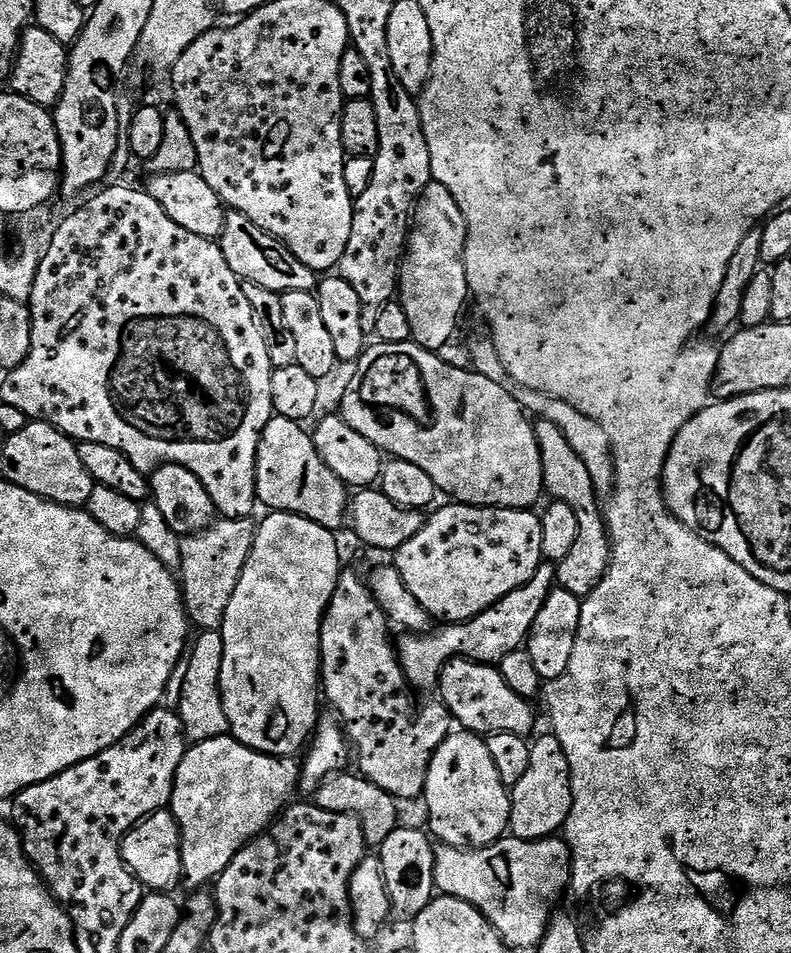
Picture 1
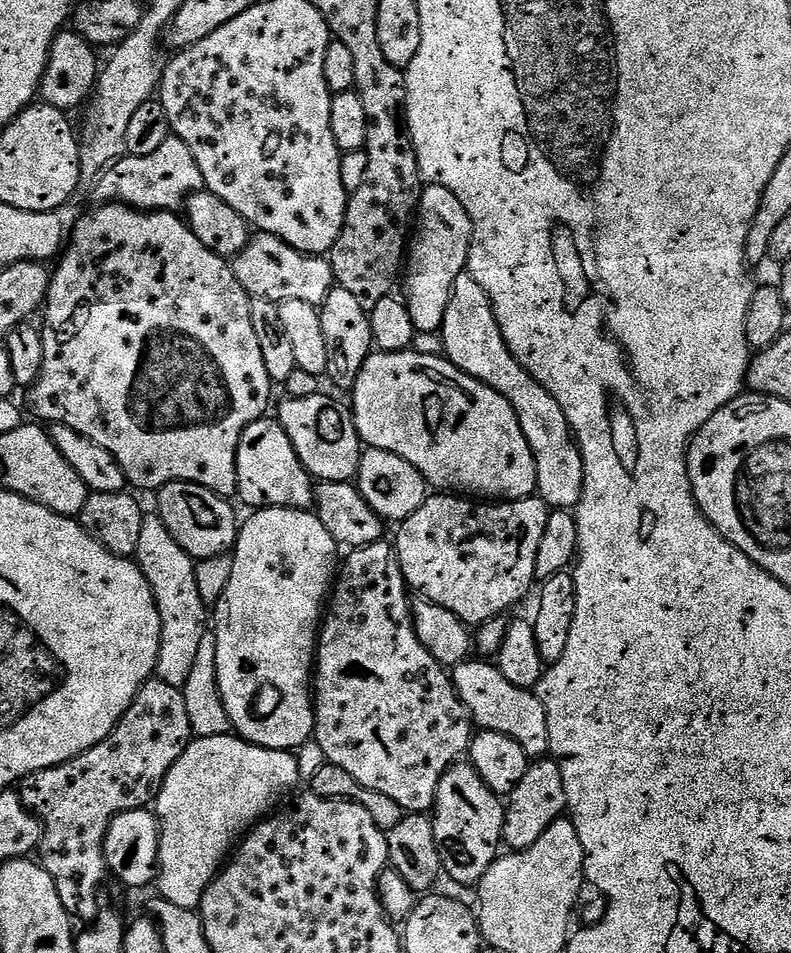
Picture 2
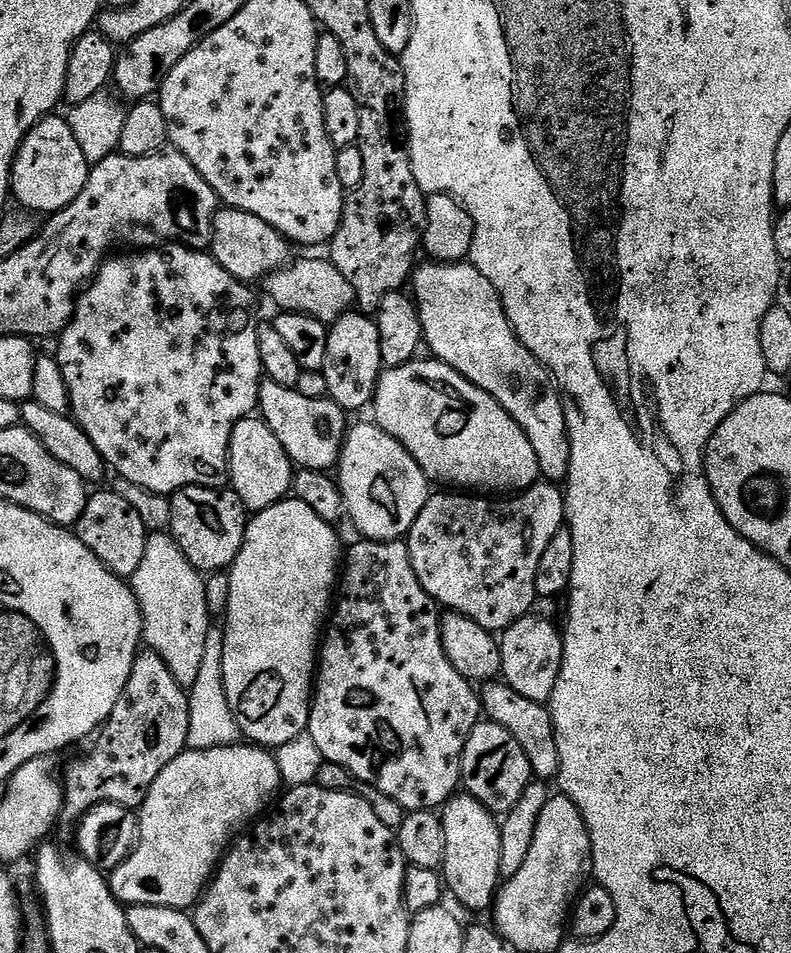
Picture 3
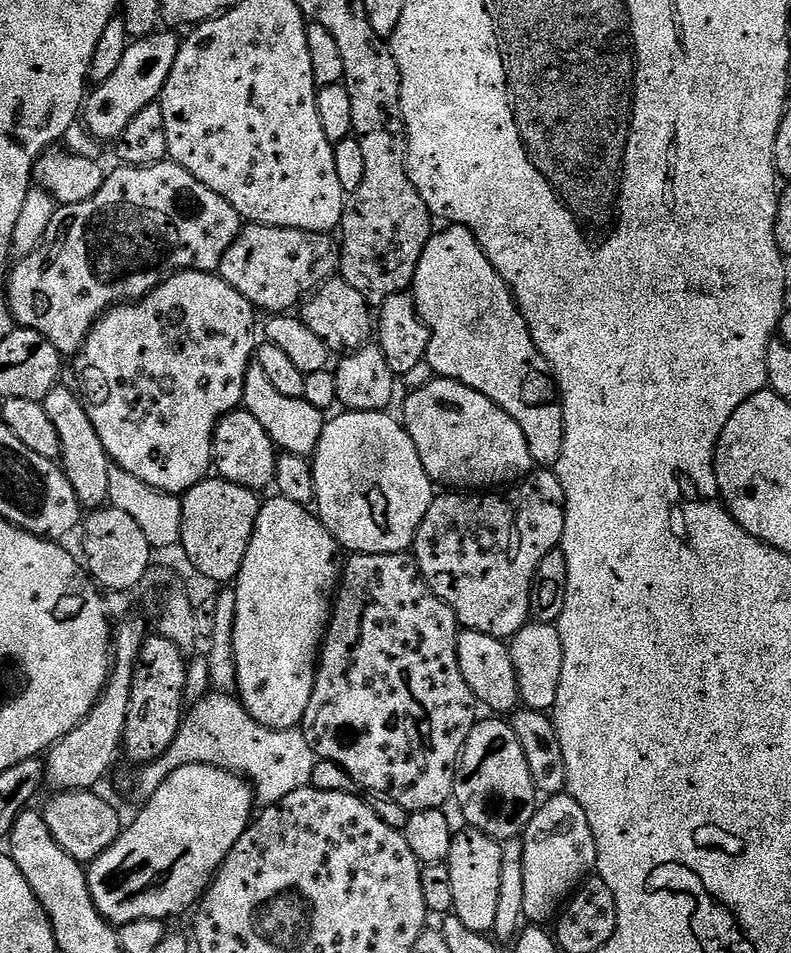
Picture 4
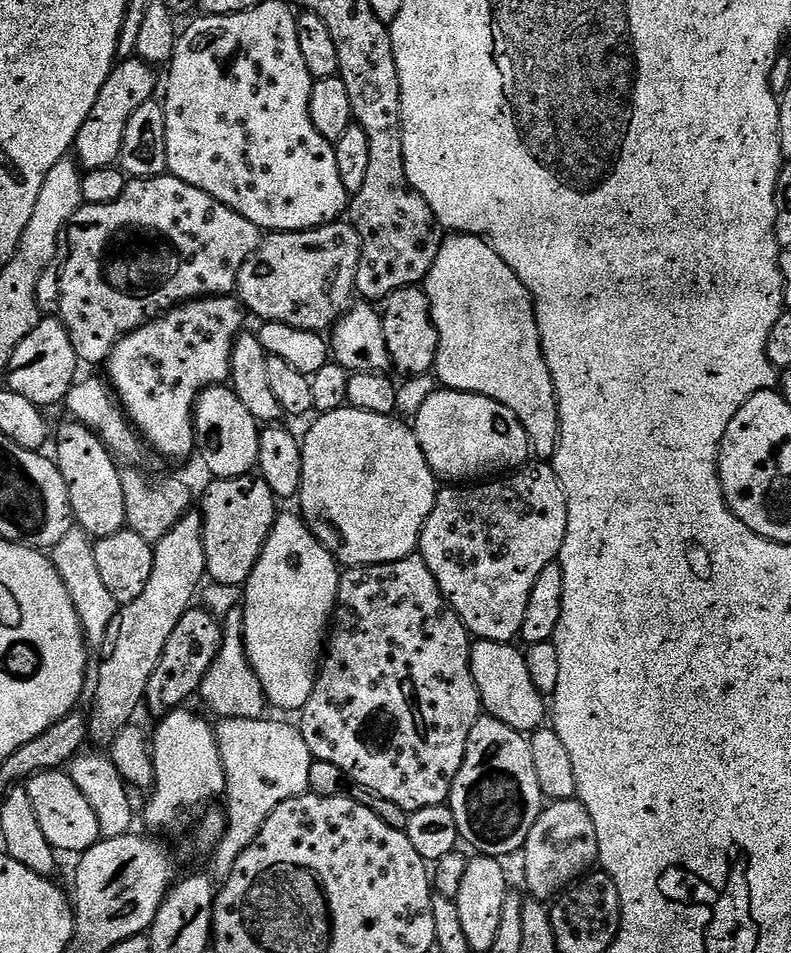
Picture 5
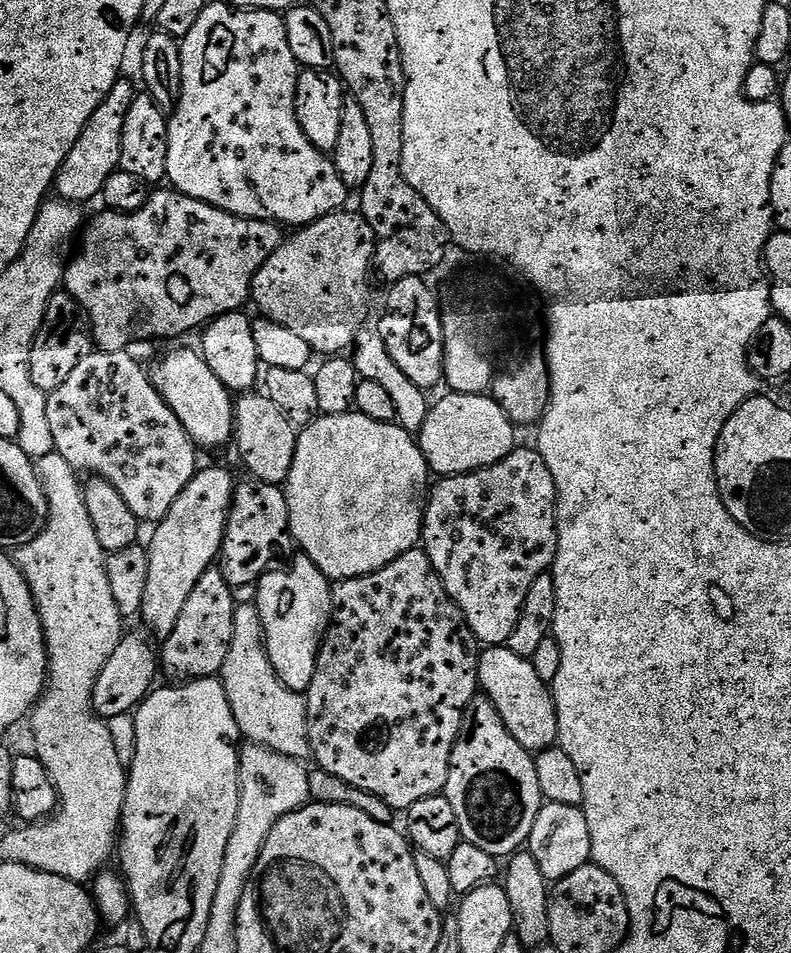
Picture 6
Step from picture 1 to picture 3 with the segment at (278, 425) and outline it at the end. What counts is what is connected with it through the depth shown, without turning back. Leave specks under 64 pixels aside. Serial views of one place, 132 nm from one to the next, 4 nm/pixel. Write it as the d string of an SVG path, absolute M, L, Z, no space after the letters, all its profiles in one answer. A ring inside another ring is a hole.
M245 418L234 426L228 447L230 488L244 503L249 513L255 514L285 499L294 488L294 465L282 442L274 438L274 430L263 418Z

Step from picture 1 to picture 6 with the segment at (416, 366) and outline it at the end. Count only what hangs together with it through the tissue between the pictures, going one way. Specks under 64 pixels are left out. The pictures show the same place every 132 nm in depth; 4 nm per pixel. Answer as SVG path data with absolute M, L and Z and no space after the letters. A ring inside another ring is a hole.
M452 392L433 403L428 417L418 434L418 443L424 452L429 469L437 477L464 476L502 462L517 447L517 425L512 423L502 406L491 395Z

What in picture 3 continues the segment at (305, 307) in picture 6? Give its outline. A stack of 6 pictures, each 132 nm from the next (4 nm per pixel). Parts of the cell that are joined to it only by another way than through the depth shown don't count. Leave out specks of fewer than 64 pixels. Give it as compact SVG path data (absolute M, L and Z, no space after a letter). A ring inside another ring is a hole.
M221 207L214 220L210 254L236 280L241 282L263 281L293 259L293 245L274 226L246 214L246 210Z

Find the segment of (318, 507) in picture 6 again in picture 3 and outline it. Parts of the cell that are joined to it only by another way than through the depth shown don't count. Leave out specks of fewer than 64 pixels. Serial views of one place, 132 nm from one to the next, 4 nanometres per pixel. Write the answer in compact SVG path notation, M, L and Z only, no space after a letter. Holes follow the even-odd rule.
M369 422L369 424L355 424L349 427L344 438L344 449L340 452L340 463L338 465L338 487L340 489L340 497L344 499L344 510L347 519L352 519L354 527L360 531L359 535L365 540L399 540L407 537L408 531L414 526L414 522L418 518L418 514L422 514L422 506L426 506L430 495L430 481L428 476L420 469L418 462L406 450L406 446L402 446L402 442L398 442L396 438L390 434L386 434L386 430L382 430L379 424Z

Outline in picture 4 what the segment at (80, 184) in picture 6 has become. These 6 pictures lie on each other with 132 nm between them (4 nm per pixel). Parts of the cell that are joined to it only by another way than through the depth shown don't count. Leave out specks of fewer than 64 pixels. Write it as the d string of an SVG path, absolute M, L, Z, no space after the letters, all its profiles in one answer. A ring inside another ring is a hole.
M157 30L151 36L142 36L129 43L114 75L87 93L82 123L88 129L89 136L101 142L115 142L141 110L159 101L166 78L170 78L170 70L174 70L174 58L178 58L181 43L181 37L172 30Z

